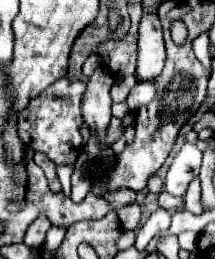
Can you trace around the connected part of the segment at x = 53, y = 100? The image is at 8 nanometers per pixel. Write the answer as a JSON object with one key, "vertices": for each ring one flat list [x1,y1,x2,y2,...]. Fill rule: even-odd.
{"vertices":[[67,78,55,80,43,94,33,98,27,108,19,114,19,138,25,146,33,148,35,152,43,152,47,157,59,165,72,165,76,162,82,148,83,140,79,126,83,124,81,118,81,102,87,84,77,80,71,82]]}

